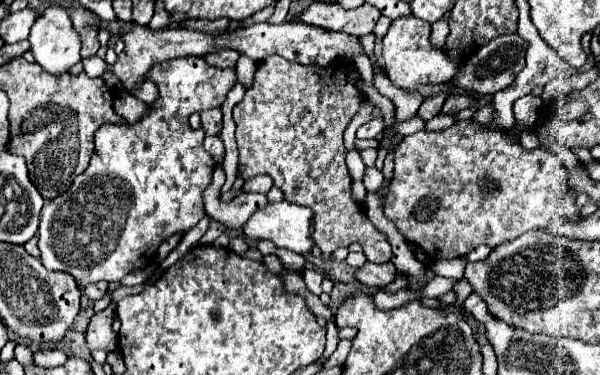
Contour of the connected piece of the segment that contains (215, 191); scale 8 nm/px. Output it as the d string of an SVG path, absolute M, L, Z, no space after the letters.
M215 167L213 175L217 175L217 181L209 183L209 187L203 191L203 203L205 203L205 215L211 221L219 221L225 225L225 229L241 229L245 221L261 207L267 205L267 197L261 193L239 193L233 201L225 203L221 201L221 188L225 181L224 171Z

